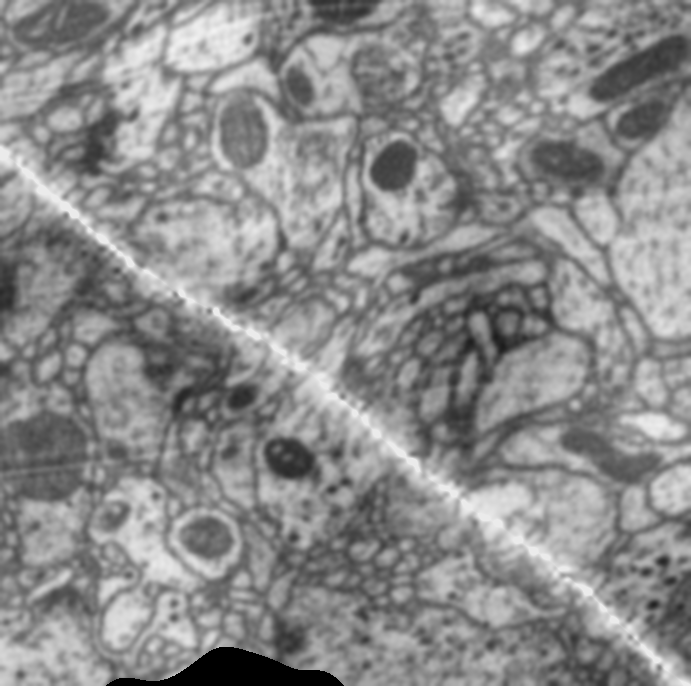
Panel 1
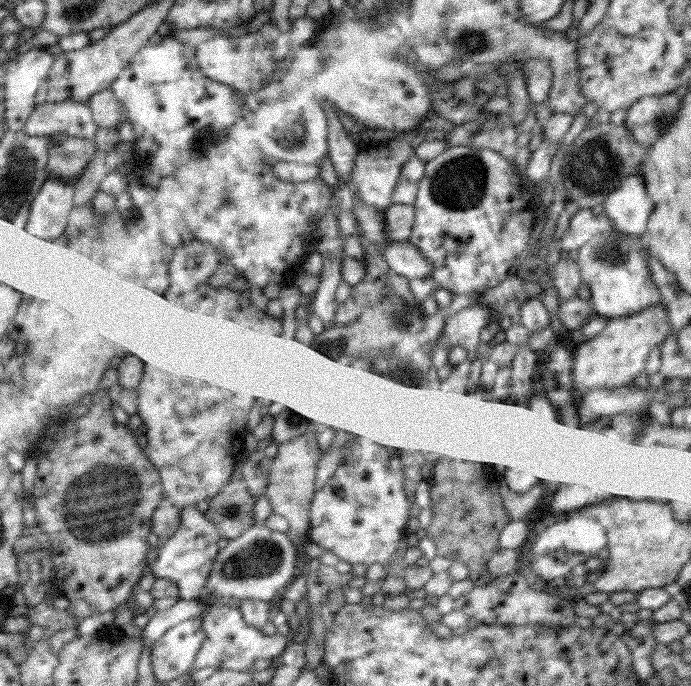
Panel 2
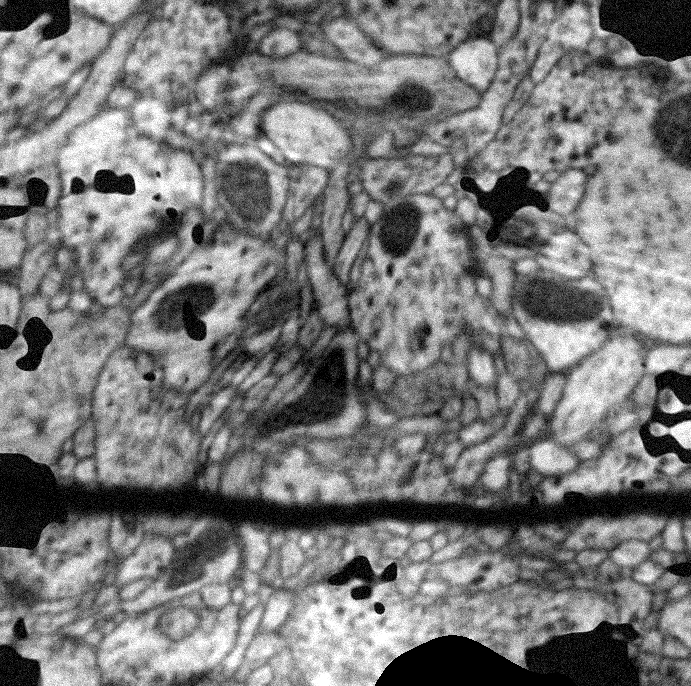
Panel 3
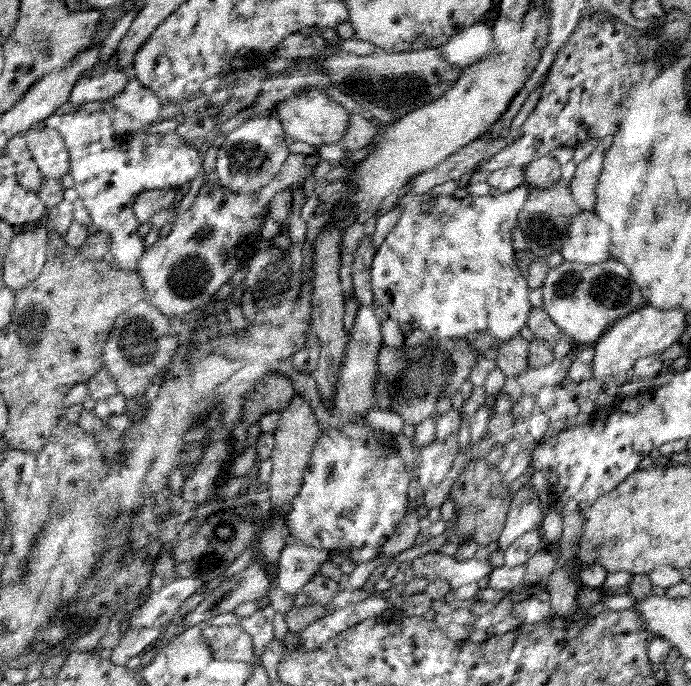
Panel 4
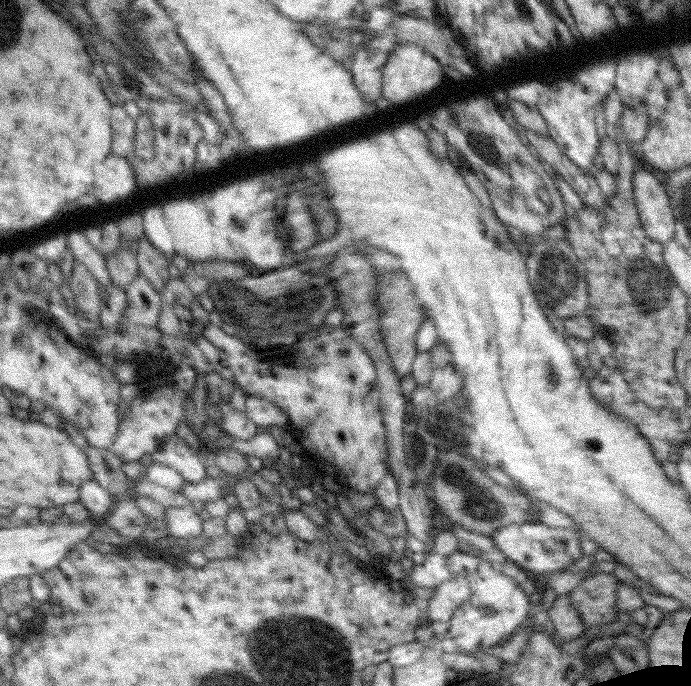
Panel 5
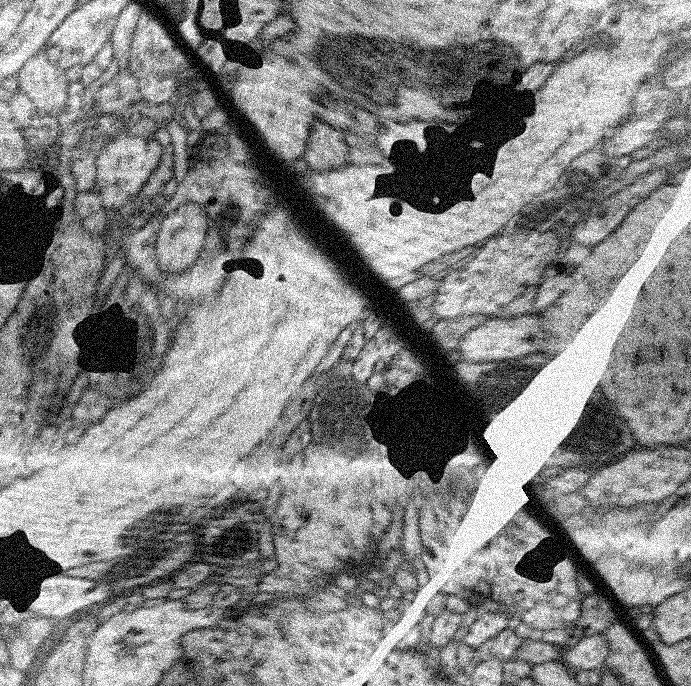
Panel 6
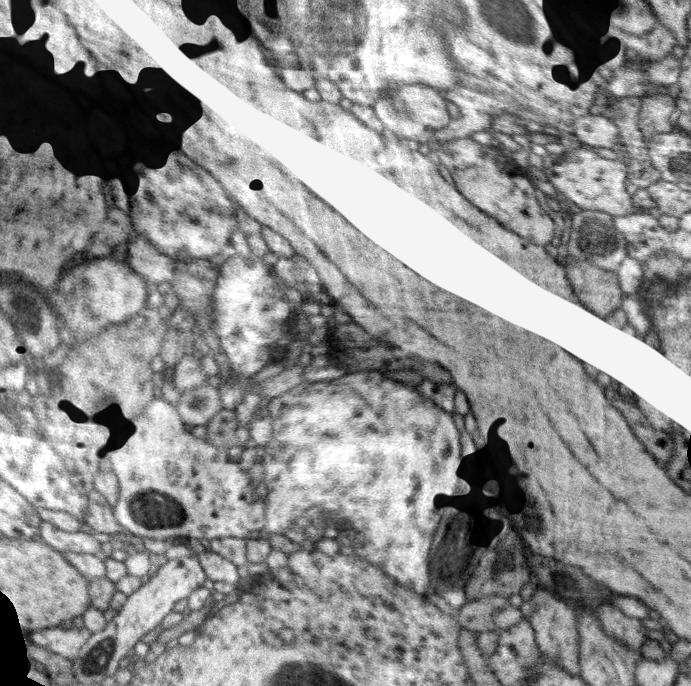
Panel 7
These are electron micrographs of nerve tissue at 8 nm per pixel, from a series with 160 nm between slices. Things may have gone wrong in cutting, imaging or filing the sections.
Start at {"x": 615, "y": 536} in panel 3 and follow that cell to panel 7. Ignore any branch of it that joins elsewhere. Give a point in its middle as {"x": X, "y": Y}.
{"x": 27, "y": 584}

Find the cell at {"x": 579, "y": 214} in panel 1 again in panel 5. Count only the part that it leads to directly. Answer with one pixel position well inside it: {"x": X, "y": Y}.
{"x": 114, "y": 179}

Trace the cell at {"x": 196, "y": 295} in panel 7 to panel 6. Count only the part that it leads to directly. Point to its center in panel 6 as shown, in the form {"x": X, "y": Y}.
{"x": 452, "y": 330}

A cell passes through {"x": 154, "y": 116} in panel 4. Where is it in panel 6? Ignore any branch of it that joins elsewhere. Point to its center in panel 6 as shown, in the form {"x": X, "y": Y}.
{"x": 126, "y": 24}

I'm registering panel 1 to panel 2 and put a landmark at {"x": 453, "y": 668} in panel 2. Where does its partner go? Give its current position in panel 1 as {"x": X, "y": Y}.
{"x": 407, "y": 636}

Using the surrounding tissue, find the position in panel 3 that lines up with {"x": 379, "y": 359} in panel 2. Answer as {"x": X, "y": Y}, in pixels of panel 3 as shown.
{"x": 311, "y": 440}

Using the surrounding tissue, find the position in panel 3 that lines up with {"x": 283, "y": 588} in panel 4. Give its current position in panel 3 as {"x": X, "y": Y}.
{"x": 238, "y": 555}

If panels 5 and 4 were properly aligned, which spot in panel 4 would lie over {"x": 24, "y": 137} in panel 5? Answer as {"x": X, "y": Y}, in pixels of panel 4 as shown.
{"x": 674, "y": 206}

